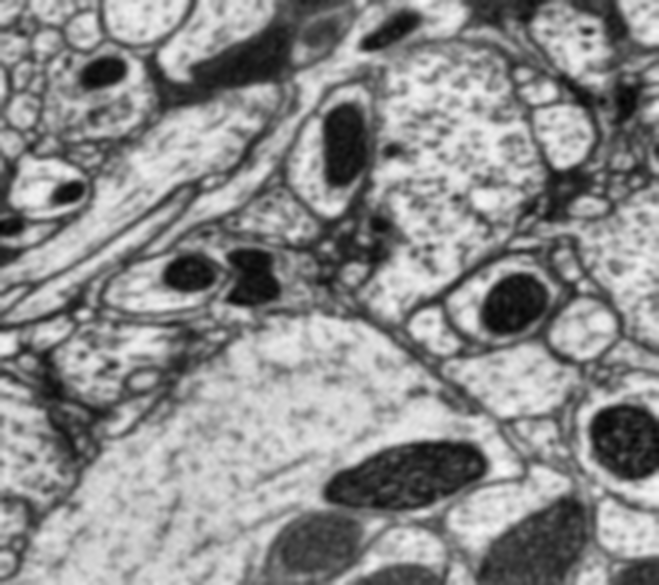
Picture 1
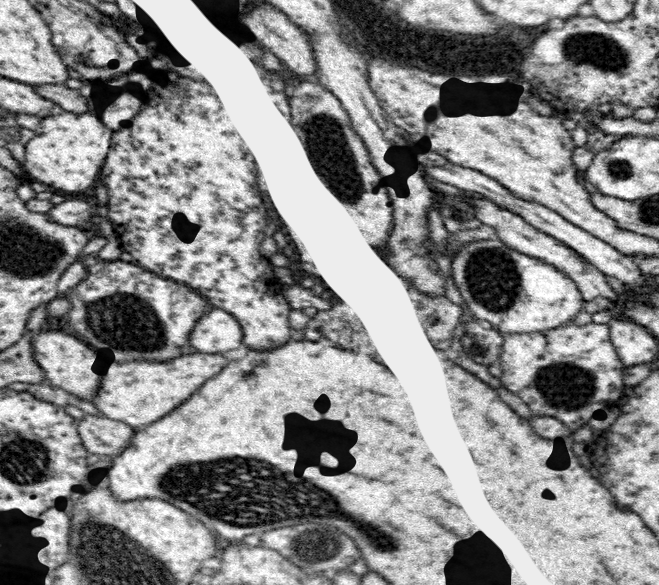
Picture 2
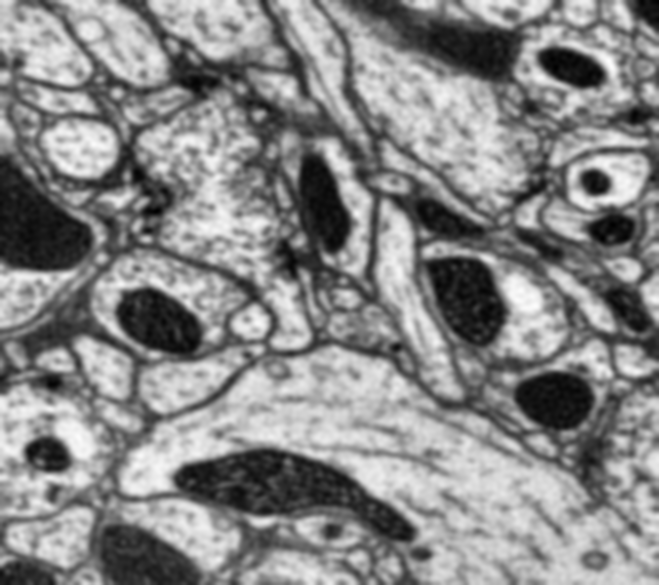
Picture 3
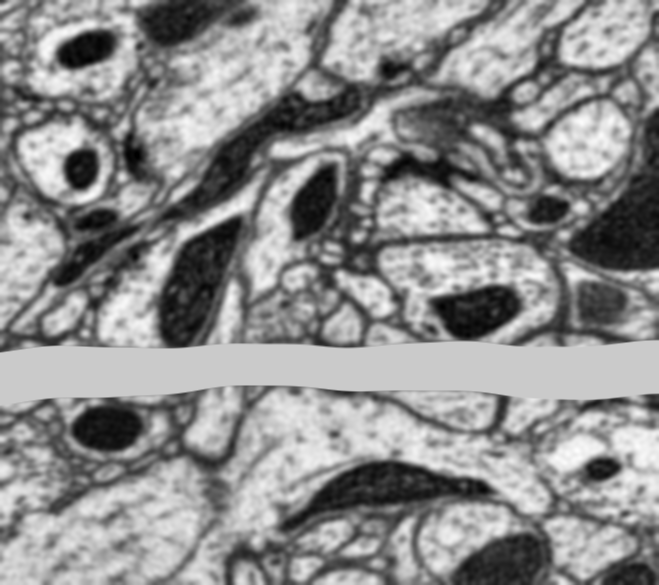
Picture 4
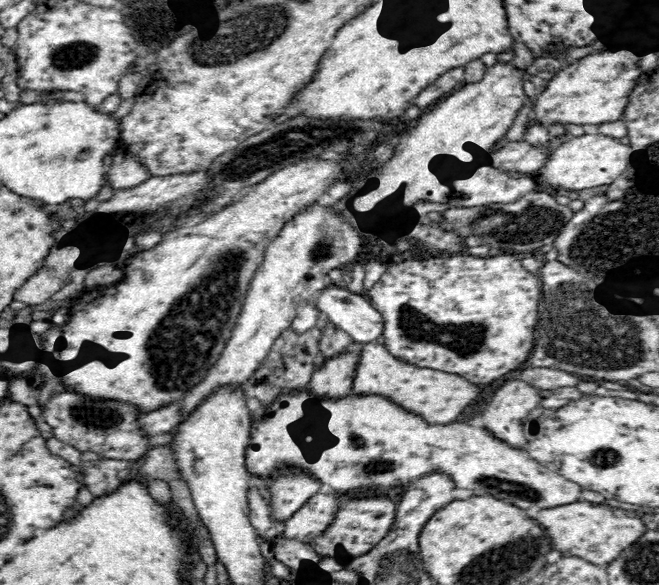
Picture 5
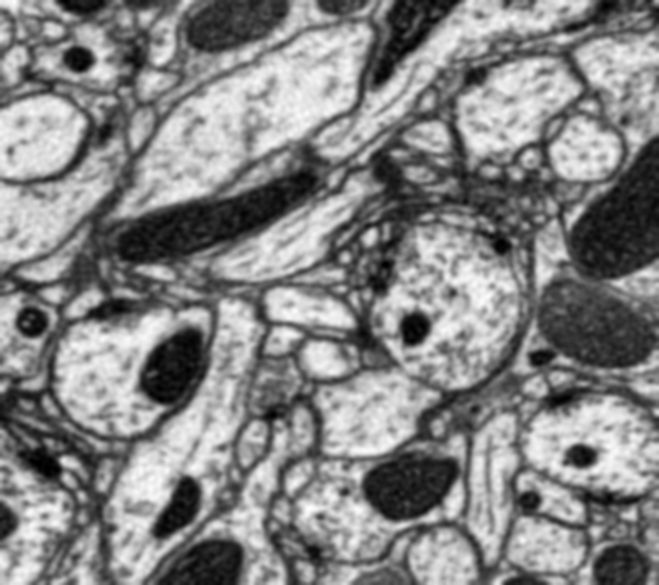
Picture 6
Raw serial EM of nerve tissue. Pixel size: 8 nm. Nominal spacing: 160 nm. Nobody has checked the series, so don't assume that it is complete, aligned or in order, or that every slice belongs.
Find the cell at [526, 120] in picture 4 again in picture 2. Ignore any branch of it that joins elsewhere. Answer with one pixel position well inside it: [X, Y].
[19, 99]

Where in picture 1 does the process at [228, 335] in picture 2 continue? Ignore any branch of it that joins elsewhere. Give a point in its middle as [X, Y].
[430, 326]

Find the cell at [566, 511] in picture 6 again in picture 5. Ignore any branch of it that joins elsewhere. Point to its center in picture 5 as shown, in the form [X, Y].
[361, 445]

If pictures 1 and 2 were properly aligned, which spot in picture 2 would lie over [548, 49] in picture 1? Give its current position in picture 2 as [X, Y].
[93, 57]

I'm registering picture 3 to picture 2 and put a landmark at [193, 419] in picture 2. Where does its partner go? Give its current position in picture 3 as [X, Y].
[209, 408]

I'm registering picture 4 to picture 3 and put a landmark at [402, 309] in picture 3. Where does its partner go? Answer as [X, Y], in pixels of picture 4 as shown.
[247, 278]

